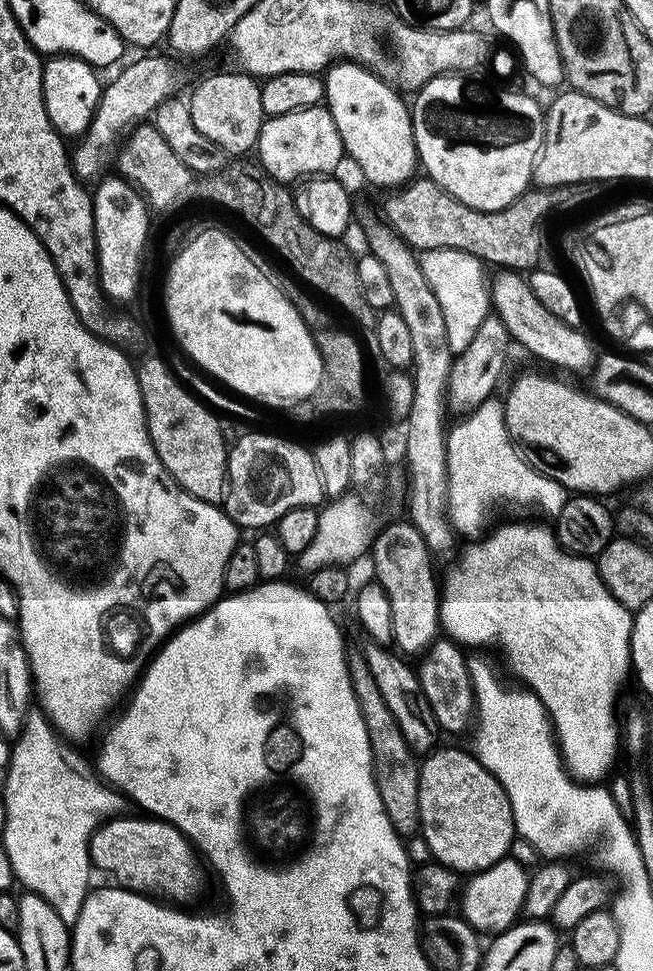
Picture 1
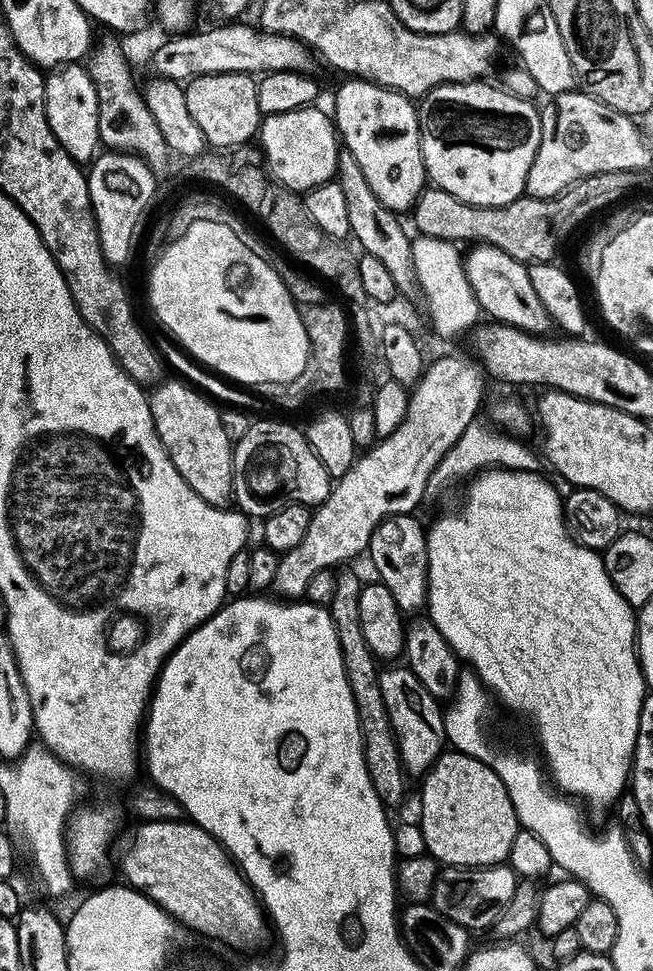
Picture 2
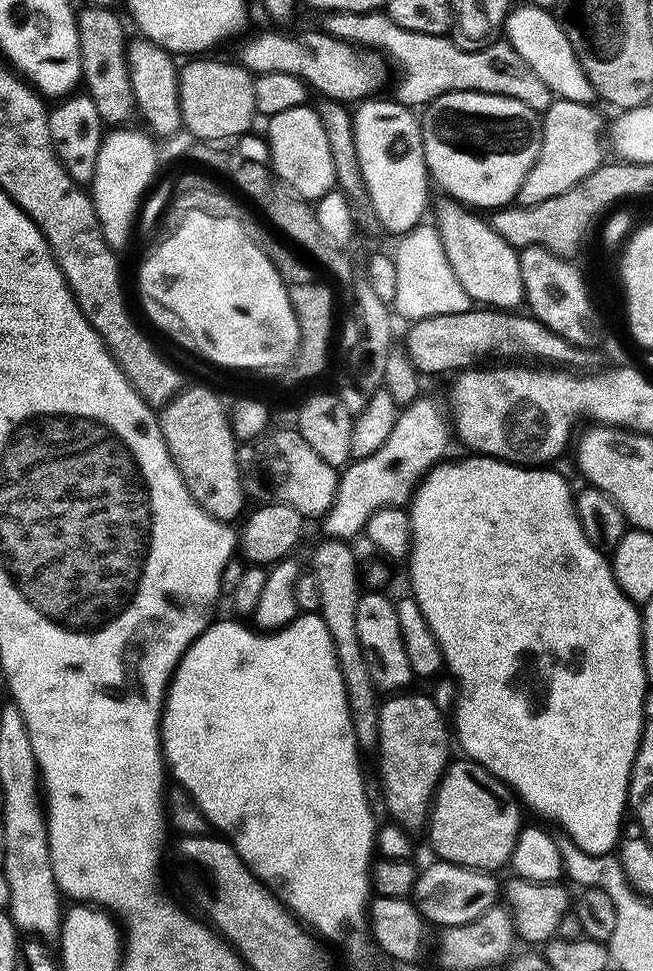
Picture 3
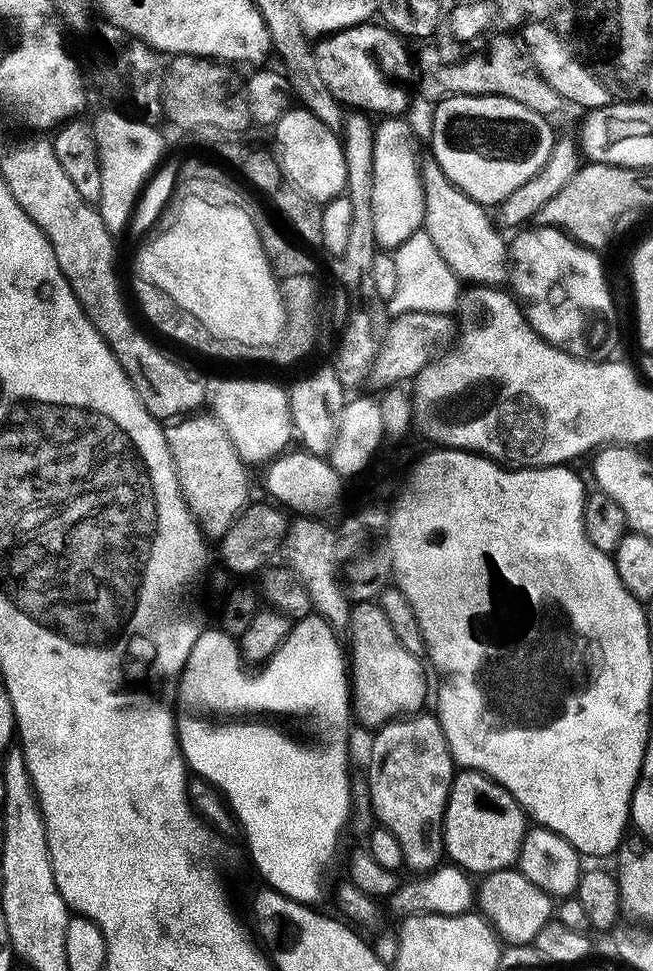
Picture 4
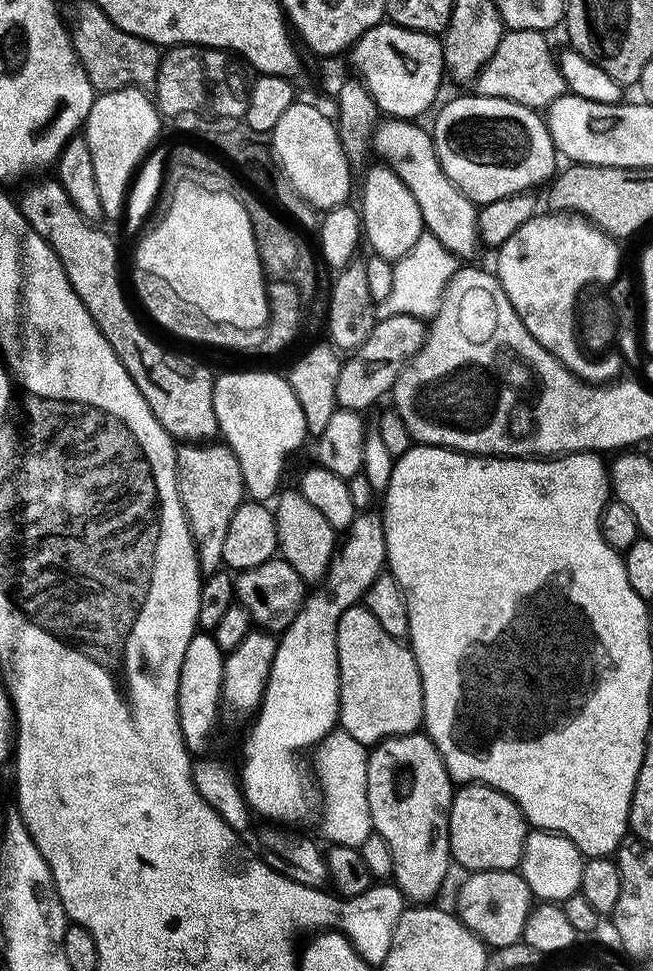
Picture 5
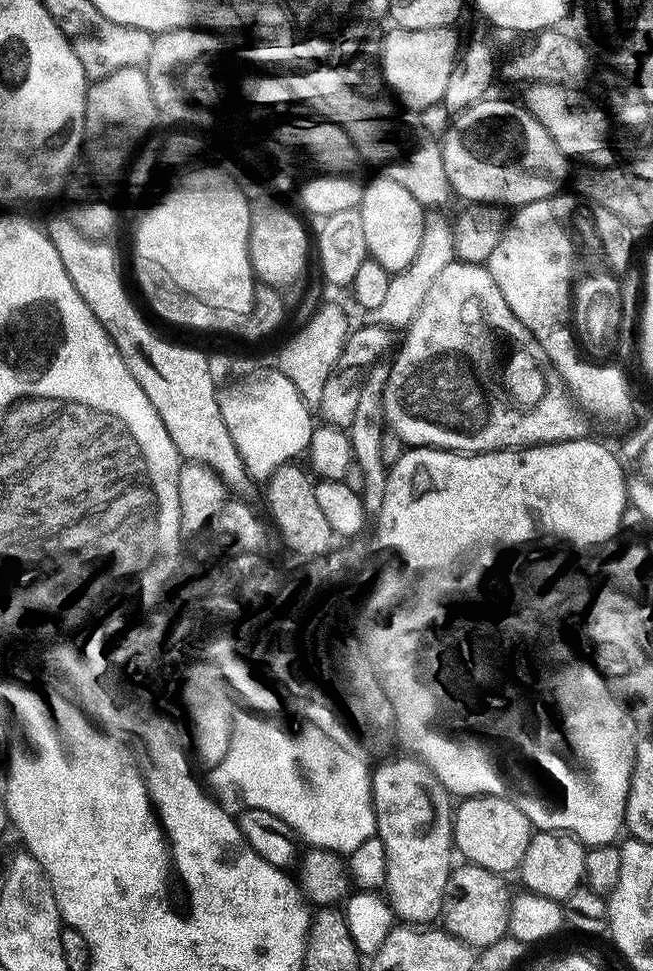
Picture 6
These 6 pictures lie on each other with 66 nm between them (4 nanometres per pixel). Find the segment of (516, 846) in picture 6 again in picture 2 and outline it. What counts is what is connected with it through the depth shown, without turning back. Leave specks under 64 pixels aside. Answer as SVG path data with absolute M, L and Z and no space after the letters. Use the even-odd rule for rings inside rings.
M445 751L440 761L423 777L424 793L420 796L420 817L418 823L426 834L428 855L441 866L452 870L475 870L494 868L503 865L510 850L514 850L514 838L521 832L520 819L510 802L510 794L498 778L495 767L483 764L478 758L468 756L465 752Z

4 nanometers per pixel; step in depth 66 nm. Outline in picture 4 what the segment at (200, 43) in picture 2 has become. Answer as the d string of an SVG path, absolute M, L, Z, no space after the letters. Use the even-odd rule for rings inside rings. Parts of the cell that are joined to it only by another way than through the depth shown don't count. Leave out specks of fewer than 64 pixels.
M369 22L321 39L315 45L316 61L322 80L341 104L368 114L381 112L381 117L396 118L408 108L408 92L400 84L408 84L415 78L416 64L405 37L378 25Z

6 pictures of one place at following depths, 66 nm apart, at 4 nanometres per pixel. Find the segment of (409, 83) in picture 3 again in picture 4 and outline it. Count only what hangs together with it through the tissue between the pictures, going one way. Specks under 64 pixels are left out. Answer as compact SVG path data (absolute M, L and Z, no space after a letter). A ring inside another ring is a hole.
M519 39L499 40L491 45L490 50L469 55L472 57L461 64L434 65L424 76L421 94L431 102L447 100L449 96L501 96L534 110L534 114L551 118L562 104L558 90L546 80L531 51Z

